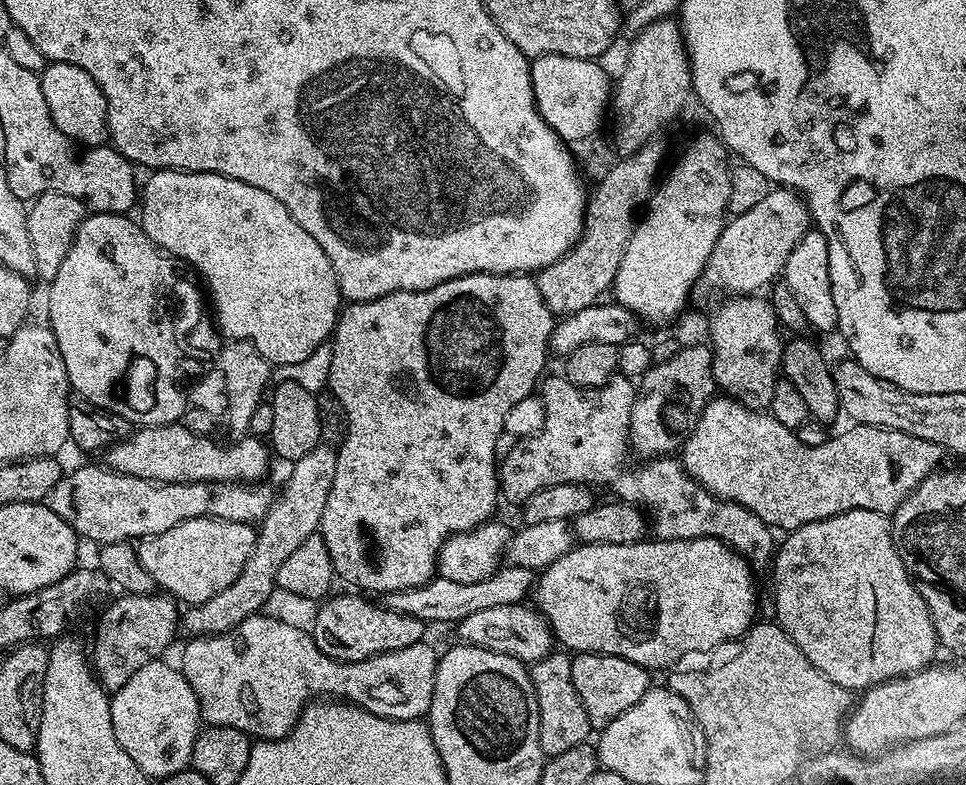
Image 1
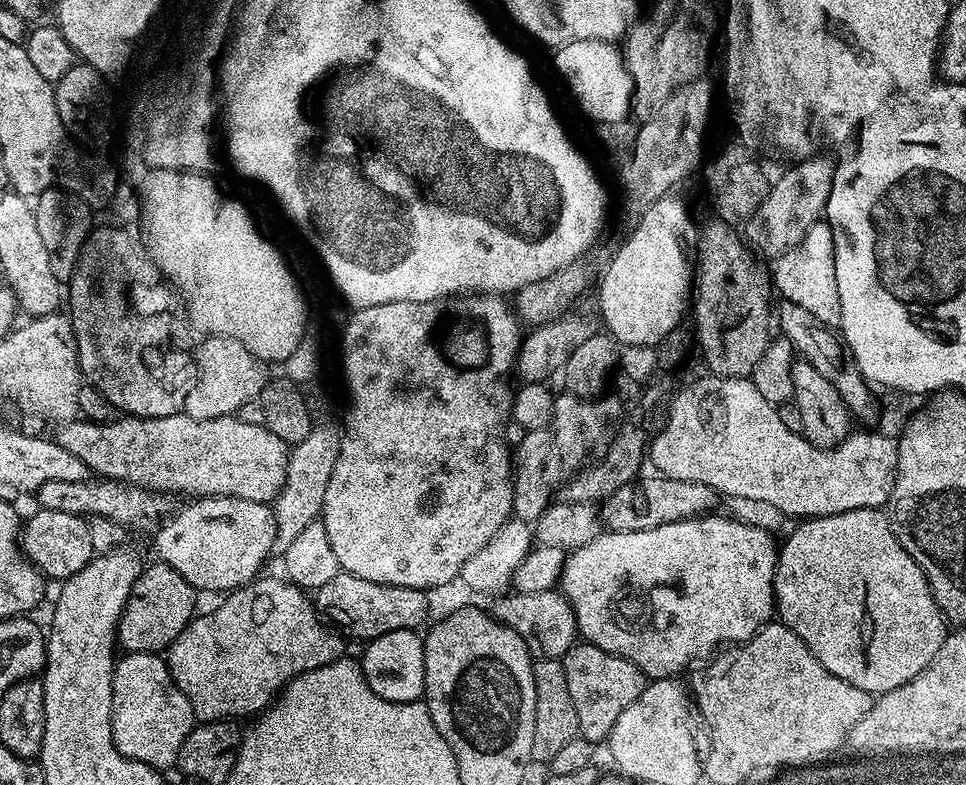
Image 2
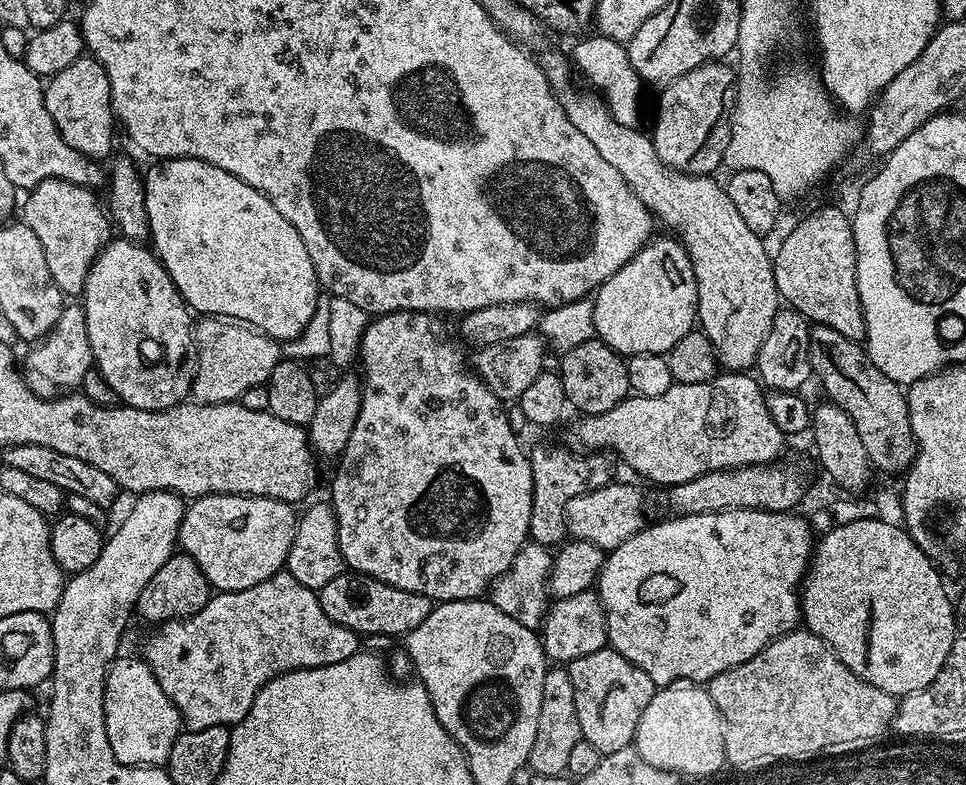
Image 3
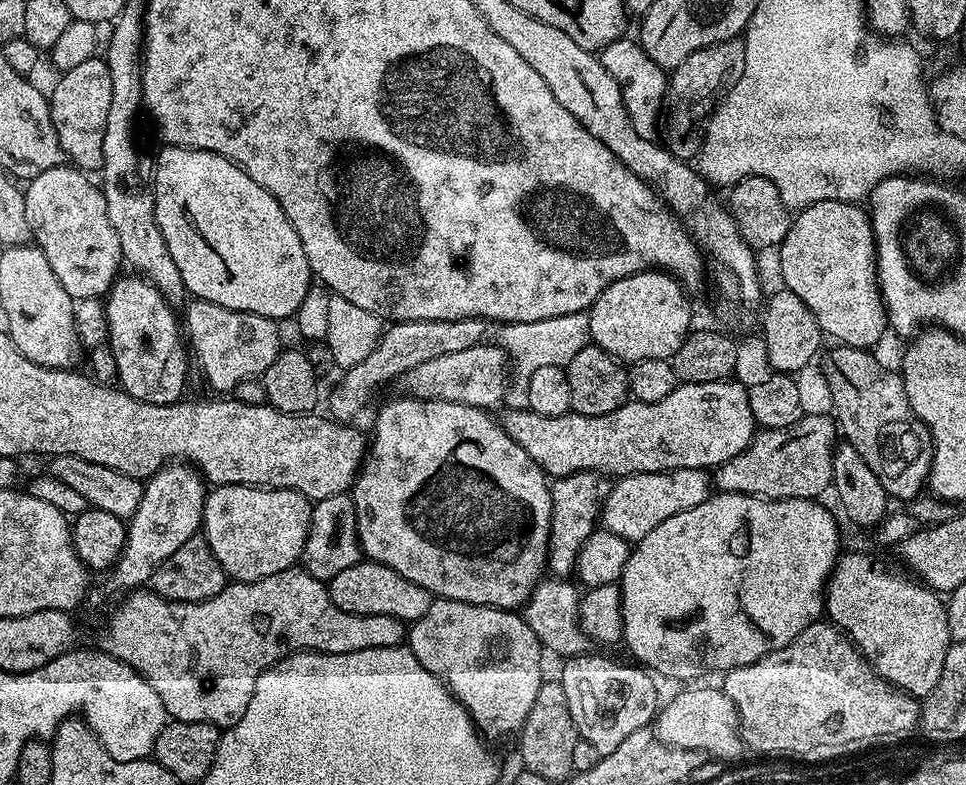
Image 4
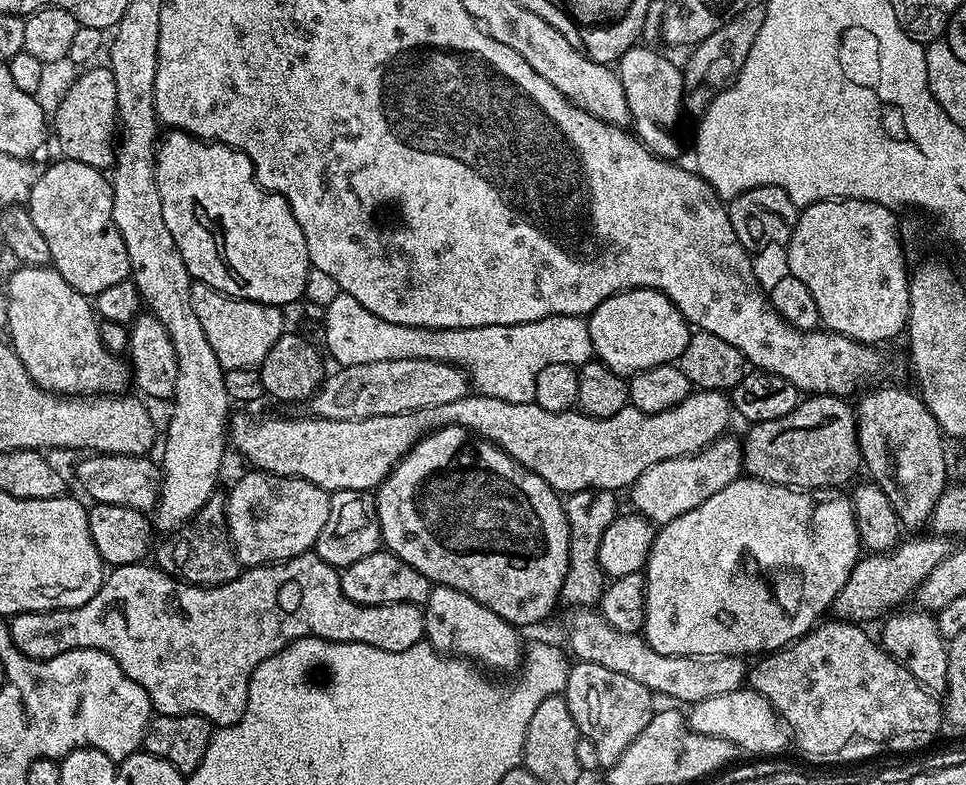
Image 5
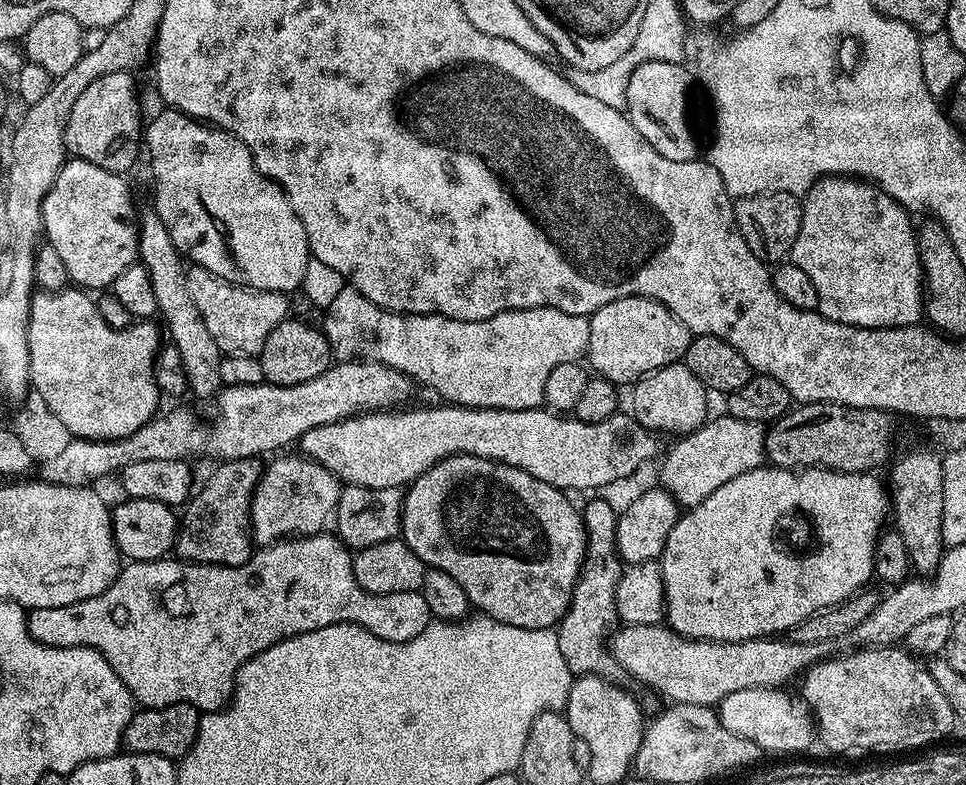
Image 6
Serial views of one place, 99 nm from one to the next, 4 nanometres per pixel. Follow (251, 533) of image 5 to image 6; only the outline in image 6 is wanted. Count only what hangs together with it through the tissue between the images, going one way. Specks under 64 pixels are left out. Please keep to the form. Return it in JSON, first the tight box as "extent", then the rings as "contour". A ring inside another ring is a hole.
{"extent":[248,454,342,546],"contour":[[[280,454],[275,457],[276,460],[272,465],[265,467],[260,474],[260,481],[256,484],[256,489],[252,495],[252,506],[249,508],[248,513],[252,519],[252,538],[257,545],[263,546],[266,544],[274,544],[277,540],[283,540],[285,538],[291,538],[293,536],[314,536],[321,531],[320,528],[324,523],[329,523],[330,517],[336,511],[336,503],[340,497],[340,490],[342,487],[341,481],[337,480],[334,474],[330,474],[330,470],[326,470],[321,464],[315,464],[313,460],[305,458],[303,455],[295,454],[296,456],[284,456],[288,454]]]}

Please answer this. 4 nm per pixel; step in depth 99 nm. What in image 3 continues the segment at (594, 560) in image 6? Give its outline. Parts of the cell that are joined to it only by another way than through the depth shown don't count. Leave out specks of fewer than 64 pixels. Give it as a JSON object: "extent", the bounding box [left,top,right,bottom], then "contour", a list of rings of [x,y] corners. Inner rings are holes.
{"extent":[528,444,613,546],"contour":[[[544,444],[541,448],[531,449],[530,459],[534,478],[530,526],[528,527],[531,543],[545,546],[559,545],[565,539],[568,530],[564,521],[566,502],[578,498],[578,494],[593,492],[613,483],[613,457],[607,451],[592,450],[587,454],[581,454],[571,447],[568,448],[551,448],[550,445]]]}

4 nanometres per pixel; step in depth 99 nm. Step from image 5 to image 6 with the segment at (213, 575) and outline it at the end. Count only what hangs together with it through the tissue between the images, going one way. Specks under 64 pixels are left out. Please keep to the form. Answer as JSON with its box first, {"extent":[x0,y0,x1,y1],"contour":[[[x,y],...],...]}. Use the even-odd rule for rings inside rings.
{"extent":[175,459,260,566],"contour":[[[259,459],[226,460],[215,465],[204,485],[183,505],[176,530],[175,555],[189,564],[242,566],[252,557],[252,519],[248,513],[252,495],[260,481]]]}

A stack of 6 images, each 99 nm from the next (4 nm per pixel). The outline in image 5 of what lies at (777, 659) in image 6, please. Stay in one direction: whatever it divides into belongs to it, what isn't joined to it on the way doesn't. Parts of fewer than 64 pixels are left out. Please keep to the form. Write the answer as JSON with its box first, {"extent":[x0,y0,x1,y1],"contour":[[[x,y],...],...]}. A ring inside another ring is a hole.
{"extent":[564,606,746,706],"contour":[[[576,606],[571,609],[572,612],[564,620],[564,628],[568,631],[568,644],[566,648],[577,661],[583,662],[589,660],[598,666],[606,666],[606,670],[615,670],[617,674],[627,674],[630,678],[635,678],[637,682],[642,682],[654,694],[660,692],[664,696],[673,696],[676,701],[684,706],[691,706],[702,702],[706,698],[715,698],[718,694],[730,694],[738,690],[746,680],[746,664],[738,656],[667,656],[658,654],[644,640],[643,635],[635,632],[623,632],[614,630],[610,622],[606,622],[599,611],[593,610],[588,606]]]}

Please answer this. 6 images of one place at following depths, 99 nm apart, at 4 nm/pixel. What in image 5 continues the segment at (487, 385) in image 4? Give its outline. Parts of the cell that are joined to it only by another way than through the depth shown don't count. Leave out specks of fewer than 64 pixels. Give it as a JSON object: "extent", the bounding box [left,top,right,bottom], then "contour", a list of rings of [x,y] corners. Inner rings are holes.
{"extent":[311,358,470,420],"contour":[[[402,358],[386,362],[366,362],[349,368],[337,367],[335,371],[333,376],[332,373],[325,375],[323,384],[312,395],[311,415],[331,420],[361,420],[390,414],[406,414],[407,412],[417,412],[423,408],[446,406],[448,402],[458,402],[470,392],[470,377],[463,367],[437,360]]]}

